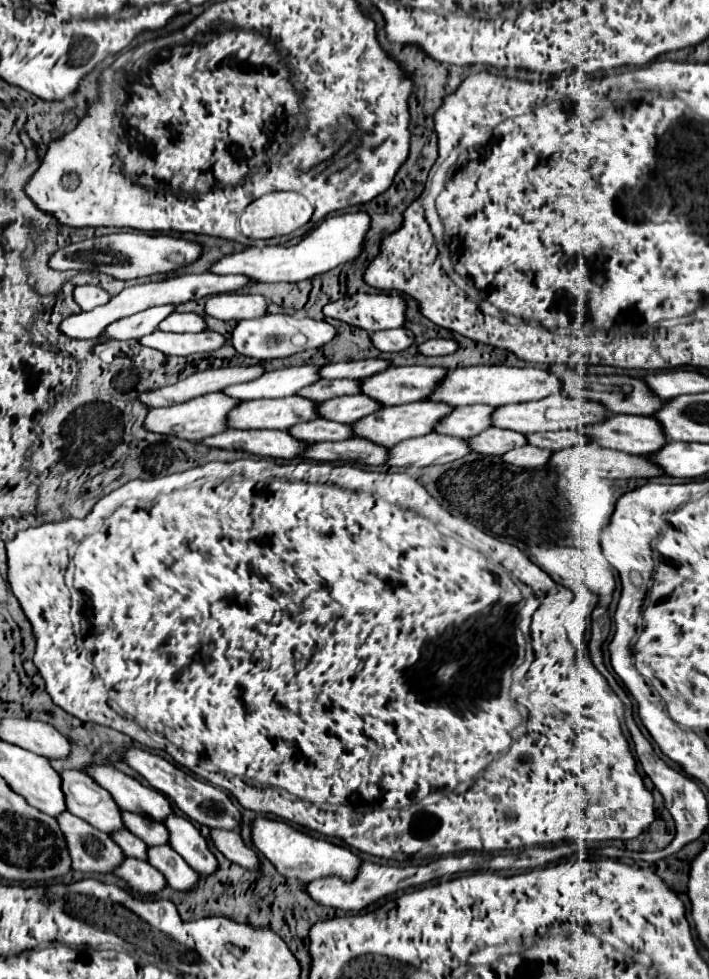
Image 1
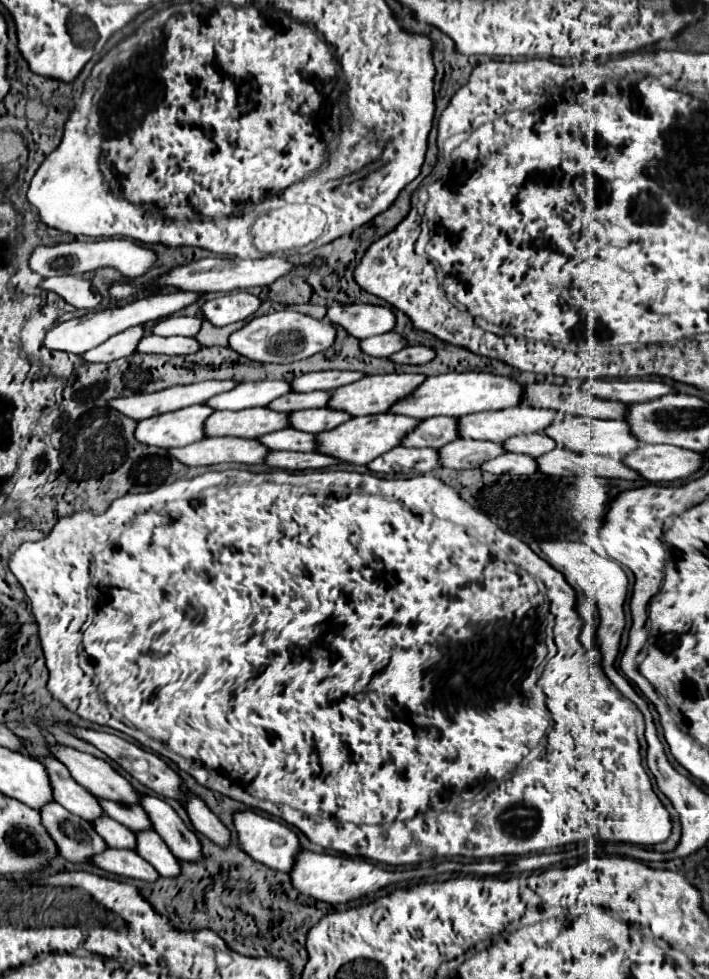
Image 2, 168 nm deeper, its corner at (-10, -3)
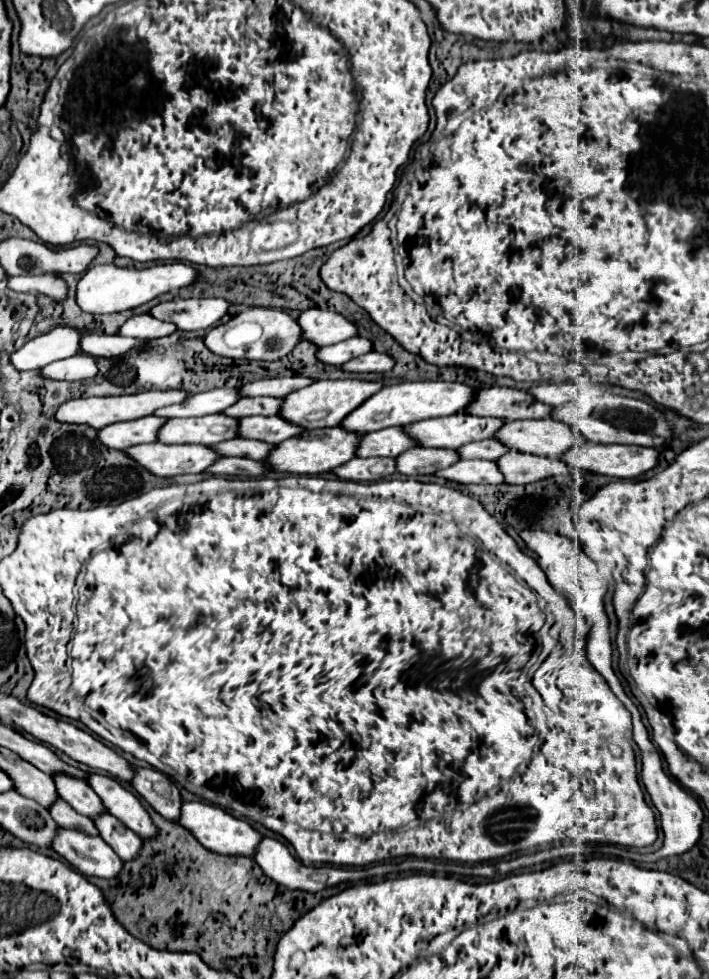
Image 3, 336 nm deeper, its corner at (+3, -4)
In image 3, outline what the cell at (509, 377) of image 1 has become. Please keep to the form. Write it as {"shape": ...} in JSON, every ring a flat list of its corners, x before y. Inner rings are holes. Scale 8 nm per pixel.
{"shape":[[408,381,382,387,372,399,364,401,348,417,344,417,340,427,348,429,350,433,372,433,386,427,404,427,412,421,454,415,460,413,464,405,468,405,468,401,472,401,472,393,476,393,476,389,462,383,446,383,446,381]]}

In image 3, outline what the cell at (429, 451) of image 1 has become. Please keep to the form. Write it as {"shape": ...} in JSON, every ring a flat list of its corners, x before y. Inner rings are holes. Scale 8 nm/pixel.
{"shape":[[354,457,352,461,336,467,332,473,344,481,378,481,396,473,396,461,392,457]]}

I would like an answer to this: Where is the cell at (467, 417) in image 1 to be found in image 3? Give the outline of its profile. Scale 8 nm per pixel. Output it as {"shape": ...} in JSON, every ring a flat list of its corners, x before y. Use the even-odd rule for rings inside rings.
{"shape":[[380,429,360,437,356,457,398,457,416,443,404,435,404,429]]}

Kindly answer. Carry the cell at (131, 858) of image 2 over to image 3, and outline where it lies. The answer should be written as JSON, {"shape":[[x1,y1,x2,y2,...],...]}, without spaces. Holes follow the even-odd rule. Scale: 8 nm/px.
{"shape":[[56,829,56,837,52,839,52,849,60,857,64,857,84,877,114,879,114,877,118,877,118,873,122,869,120,857,116,857,116,853,100,837,90,837,82,831,76,831,76,829]]}

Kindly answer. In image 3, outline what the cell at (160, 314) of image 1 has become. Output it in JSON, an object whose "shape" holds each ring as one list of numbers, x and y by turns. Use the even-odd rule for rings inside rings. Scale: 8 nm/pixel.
{"shape":[[74,355,62,361,54,361,52,365,40,369,42,379,54,381,82,381,94,377,96,373,98,373,96,361,90,355]]}

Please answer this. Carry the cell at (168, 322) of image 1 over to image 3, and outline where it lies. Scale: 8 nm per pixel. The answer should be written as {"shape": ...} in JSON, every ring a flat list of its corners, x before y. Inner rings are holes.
{"shape":[[134,315,124,325,120,325,118,335,136,337,136,339,156,339,156,337,166,337,174,331,176,331,174,325,166,325,164,321,156,321,154,317,148,315]]}

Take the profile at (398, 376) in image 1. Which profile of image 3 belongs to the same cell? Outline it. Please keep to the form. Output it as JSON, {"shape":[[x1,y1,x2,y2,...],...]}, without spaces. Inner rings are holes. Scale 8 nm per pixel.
{"shape":[[336,379,336,381,316,381,304,389,298,389,282,399,278,415,286,419,288,423,294,423,306,431,312,429,326,429,326,427,336,427,342,423,342,419,360,407,368,397,378,393,382,389,380,383,370,383,370,381,360,381,360,379]]}

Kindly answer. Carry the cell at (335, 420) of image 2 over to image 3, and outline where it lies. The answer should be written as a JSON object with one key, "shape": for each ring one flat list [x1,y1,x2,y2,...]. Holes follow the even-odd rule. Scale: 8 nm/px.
{"shape":[[244,417,238,421,238,437,258,439,270,445,278,445,280,441,302,433,294,425,288,425,282,417]]}

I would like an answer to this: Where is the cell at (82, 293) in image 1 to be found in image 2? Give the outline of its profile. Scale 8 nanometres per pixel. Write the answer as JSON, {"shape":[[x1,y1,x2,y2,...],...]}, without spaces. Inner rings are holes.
{"shape":[[57,276,57,278,47,278,41,282,41,288,57,292,65,302,79,310,95,310,103,296,91,282,83,276]]}

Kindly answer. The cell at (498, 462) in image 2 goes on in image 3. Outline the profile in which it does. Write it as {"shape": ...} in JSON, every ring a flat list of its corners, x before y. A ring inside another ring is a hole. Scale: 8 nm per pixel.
{"shape":[[482,459,456,461,452,467,438,471,436,477,444,477,448,481,456,481,456,483,464,483,464,485,468,485,468,483,490,483,490,485,502,483,500,469,496,469,494,461,482,461]]}

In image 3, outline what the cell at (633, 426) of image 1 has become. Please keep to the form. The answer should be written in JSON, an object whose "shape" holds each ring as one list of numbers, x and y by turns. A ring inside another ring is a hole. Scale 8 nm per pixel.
{"shape":[[552,419,508,421,496,431,494,439,508,449,552,459,558,459,574,443,582,443,582,437,578,433,572,433,568,425,560,425]]}

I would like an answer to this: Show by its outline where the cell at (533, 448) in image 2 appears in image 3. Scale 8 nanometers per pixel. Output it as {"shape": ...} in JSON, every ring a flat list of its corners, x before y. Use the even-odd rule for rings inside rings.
{"shape":[[484,439,484,441,474,441,468,445,462,445,456,453,460,459,496,459,500,455,504,455,506,449,504,445,500,445,496,439]]}

